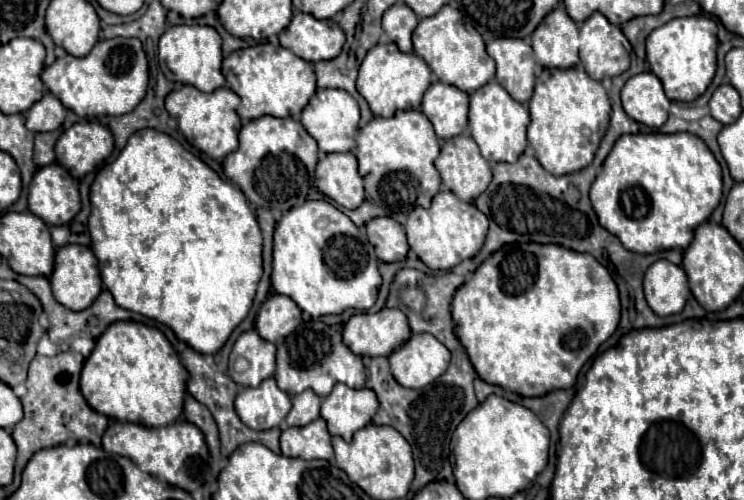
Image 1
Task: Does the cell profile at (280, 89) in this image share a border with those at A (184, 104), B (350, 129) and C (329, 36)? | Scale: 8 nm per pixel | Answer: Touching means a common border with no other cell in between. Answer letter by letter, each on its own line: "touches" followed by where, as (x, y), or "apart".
A: touches (238, 103)
B: touches (307, 102)
C: touches (296, 54)

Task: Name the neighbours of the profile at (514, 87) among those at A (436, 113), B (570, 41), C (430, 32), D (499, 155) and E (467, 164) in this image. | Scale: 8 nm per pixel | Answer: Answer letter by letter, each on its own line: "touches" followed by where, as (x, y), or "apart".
A: apart
B: touches (533, 53)
C: touches (491, 59)
D: touches (508, 93)
E: apart

